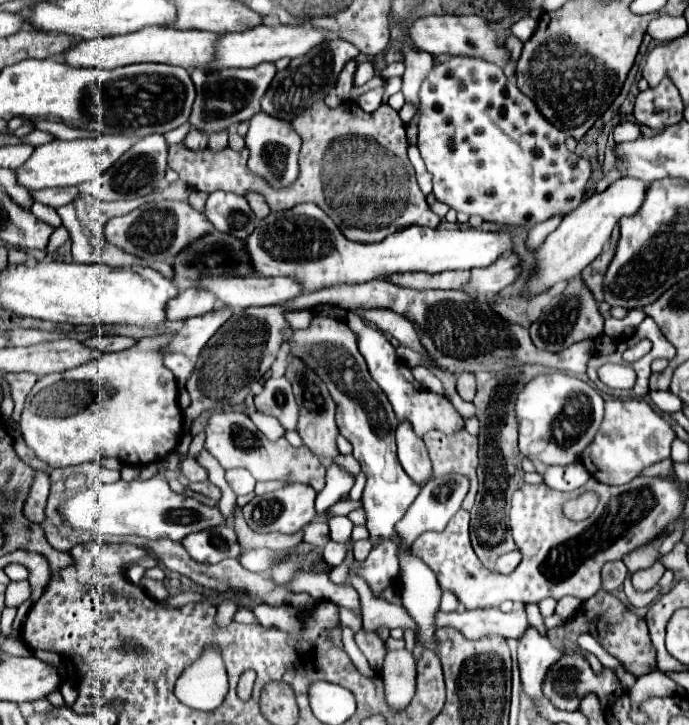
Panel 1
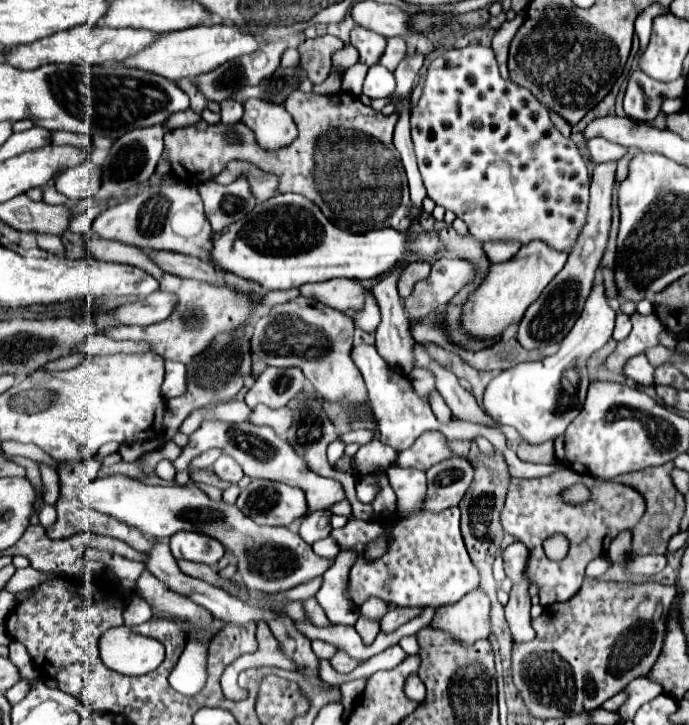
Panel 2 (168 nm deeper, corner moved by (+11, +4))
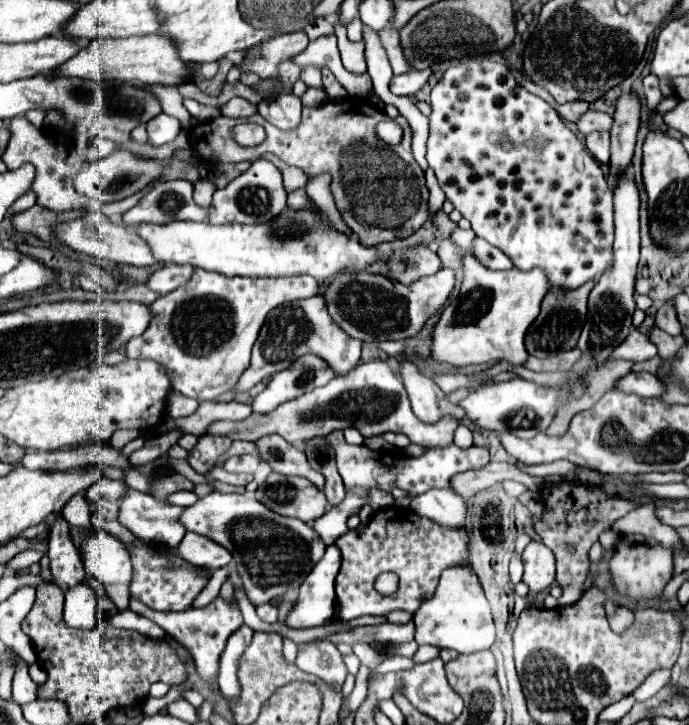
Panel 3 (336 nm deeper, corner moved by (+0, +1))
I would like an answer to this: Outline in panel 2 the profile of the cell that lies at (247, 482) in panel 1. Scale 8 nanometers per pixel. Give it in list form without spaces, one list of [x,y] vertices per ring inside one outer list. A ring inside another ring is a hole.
[[[221,455],[221,457],[215,461],[213,471],[215,471],[221,479],[231,481],[231,483],[237,483],[237,481],[243,477],[241,465],[239,465],[233,457],[229,457],[229,455]]]

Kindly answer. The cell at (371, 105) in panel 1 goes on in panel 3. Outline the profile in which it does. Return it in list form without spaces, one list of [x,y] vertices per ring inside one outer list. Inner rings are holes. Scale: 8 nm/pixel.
[[[412,70],[408,74],[394,76],[390,82],[390,92],[394,96],[412,96],[428,82],[430,74],[432,70]]]

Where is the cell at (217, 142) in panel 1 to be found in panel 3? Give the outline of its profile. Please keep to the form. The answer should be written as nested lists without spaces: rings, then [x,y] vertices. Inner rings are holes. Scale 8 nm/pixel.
[[[232,98],[220,110],[224,116],[230,116],[230,118],[250,118],[252,114],[256,114],[256,106],[252,106],[244,98]]]

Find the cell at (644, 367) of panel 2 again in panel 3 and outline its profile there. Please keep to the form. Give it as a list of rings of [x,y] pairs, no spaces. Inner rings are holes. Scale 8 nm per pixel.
[[[633,330],[626,337],[626,340],[612,352],[612,358],[624,358],[630,362],[646,362],[657,355],[657,346],[648,340],[647,336],[643,335],[638,330]]]

